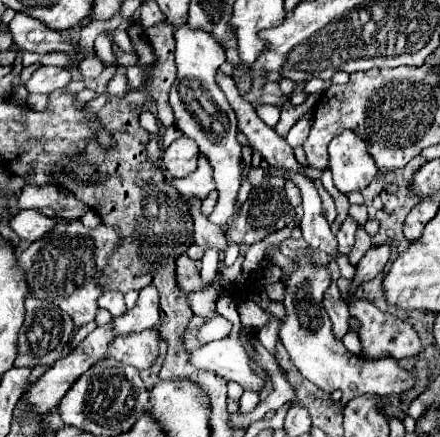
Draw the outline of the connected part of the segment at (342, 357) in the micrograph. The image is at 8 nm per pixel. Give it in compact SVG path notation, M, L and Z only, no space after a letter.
M310 247L300 249L298 255L292 259L296 263L296 271L282 277L284 283L284 309L286 315L280 321L278 337L284 343L288 355L292 357L292 363L298 367L302 377L312 381L316 387L320 387L326 393L332 393L336 389L342 391L340 407L344 407L350 399L374 393L374 395L400 395L414 387L414 375L412 371L402 369L394 359L378 359L378 361L362 361L356 355L352 355L342 341L336 341L332 335L332 323L322 307L322 299L326 289L332 283L330 271L320 265Z

